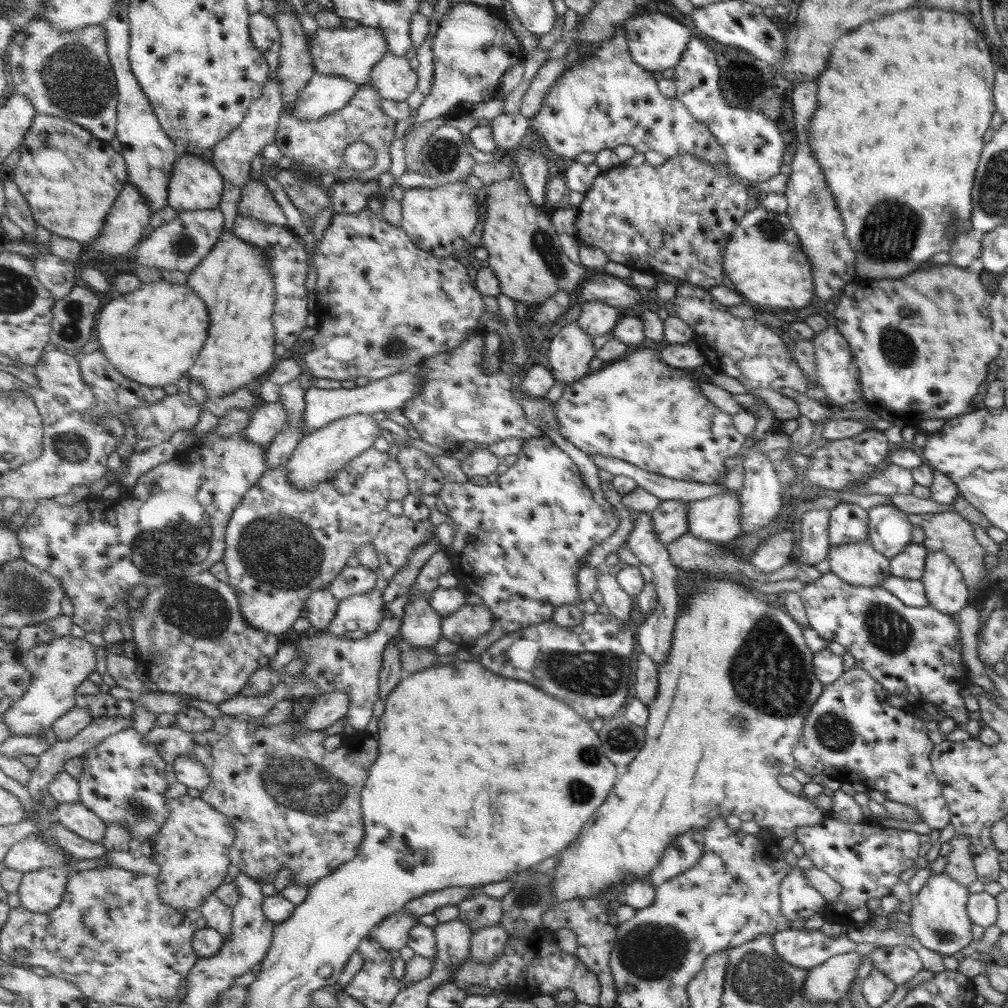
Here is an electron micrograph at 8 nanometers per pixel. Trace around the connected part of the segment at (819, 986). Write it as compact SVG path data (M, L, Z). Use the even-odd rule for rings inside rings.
M855 951L835 954L807 970L803 978L804 998L812 1004L846 998L849 986L857 980L859 956Z

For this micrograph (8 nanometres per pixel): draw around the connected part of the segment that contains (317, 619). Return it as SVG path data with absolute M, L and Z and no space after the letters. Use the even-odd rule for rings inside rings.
M329 590L313 594L307 600L307 621L310 631L326 631L331 626L340 601Z

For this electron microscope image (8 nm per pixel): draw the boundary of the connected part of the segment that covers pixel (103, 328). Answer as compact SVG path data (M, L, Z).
M167 280L143 283L139 289L126 295L116 294L104 305L98 314L94 338L101 350L121 373L131 379L153 387L177 384L183 374L195 366L203 350L209 328L212 326L209 308L203 297L195 293L189 284L173 284Z

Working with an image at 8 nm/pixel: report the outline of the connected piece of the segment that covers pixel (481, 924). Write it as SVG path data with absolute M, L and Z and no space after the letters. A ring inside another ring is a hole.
M479 893L471 899L465 899L458 904L461 922L465 922L473 931L481 930L481 928L491 928L502 922L503 909L502 899L489 896L485 893ZM474 910L476 919L469 921L467 912Z

